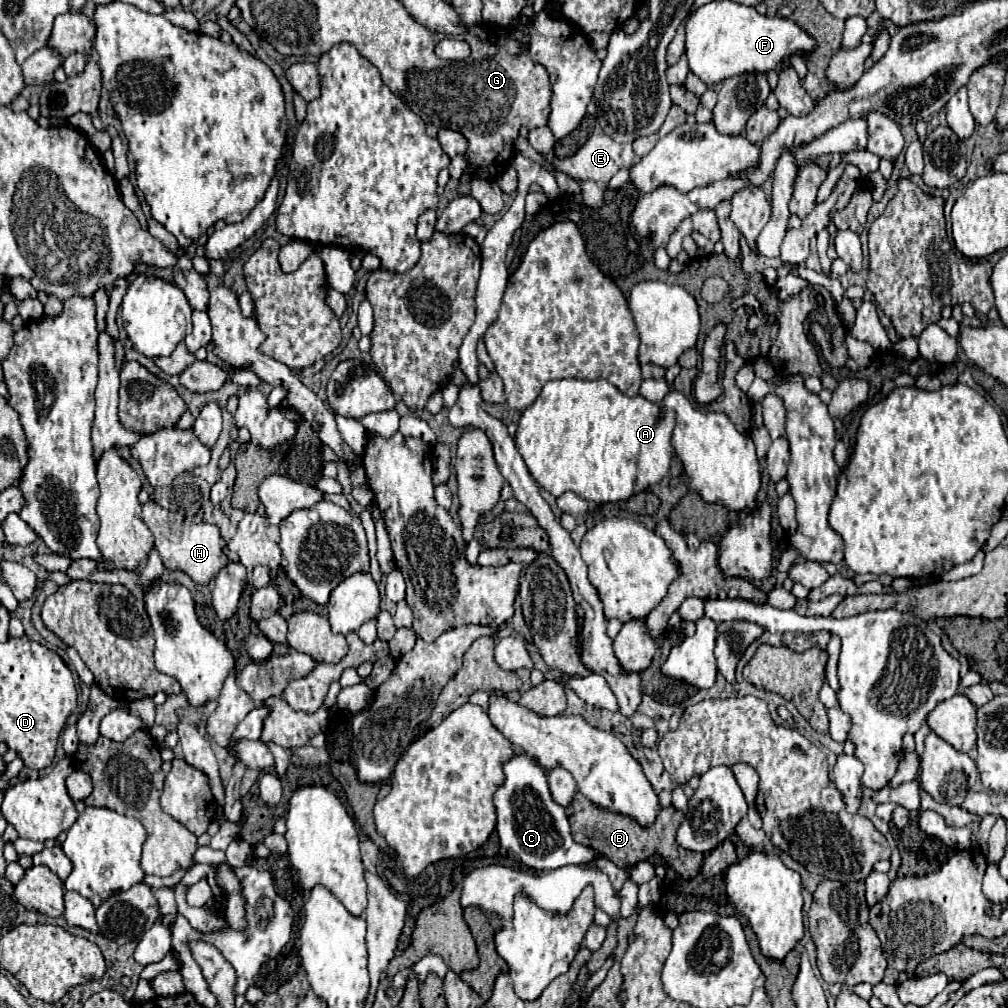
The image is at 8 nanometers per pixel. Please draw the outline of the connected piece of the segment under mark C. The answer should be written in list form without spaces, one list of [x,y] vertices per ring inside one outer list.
[[[517,754],[505,764],[507,780],[495,792],[497,808],[497,834],[501,846],[515,852],[519,860],[533,870],[551,870],[569,864],[587,864],[595,858],[595,852],[587,846],[577,844],[571,838],[565,808],[555,804],[547,786],[545,770],[529,756]]]

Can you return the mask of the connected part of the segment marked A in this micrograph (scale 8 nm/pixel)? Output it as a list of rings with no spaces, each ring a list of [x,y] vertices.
[[[553,380],[543,386],[535,404],[521,414],[515,444],[537,484],[553,496],[573,492],[587,502],[607,504],[627,500],[633,494],[661,482],[669,474],[673,456],[673,426],[675,412],[665,410],[643,396],[625,396],[607,380]]]

